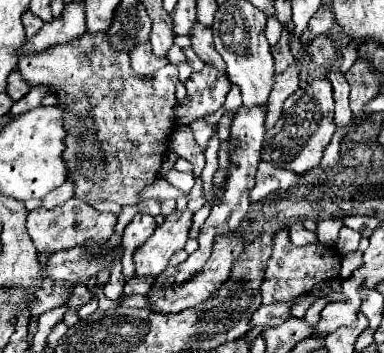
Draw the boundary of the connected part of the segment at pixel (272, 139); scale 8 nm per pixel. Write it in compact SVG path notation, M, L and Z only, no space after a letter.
M327 78L313 80L307 88L299 88L285 100L279 122L265 134L261 158L265 162L271 162L275 168L303 174L319 166L323 150L329 144L333 132L335 132L335 122L333 122L331 82L327 82Z

